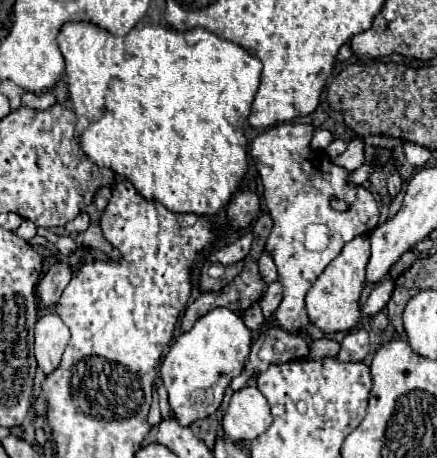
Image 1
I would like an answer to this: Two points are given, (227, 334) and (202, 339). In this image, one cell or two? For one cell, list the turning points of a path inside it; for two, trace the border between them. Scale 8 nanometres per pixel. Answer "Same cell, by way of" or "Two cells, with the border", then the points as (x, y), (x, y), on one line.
Same cell, by way of (204, 352)

